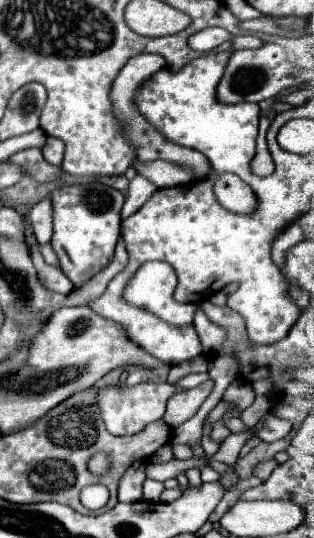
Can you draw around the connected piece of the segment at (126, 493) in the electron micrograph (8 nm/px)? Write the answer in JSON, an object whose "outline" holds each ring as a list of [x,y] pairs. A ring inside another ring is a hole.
{"outline":[[[137,459],[119,483],[119,501],[141,501],[143,499],[143,481],[145,477],[147,459]],[[139,461],[145,461],[139,465]]]}

